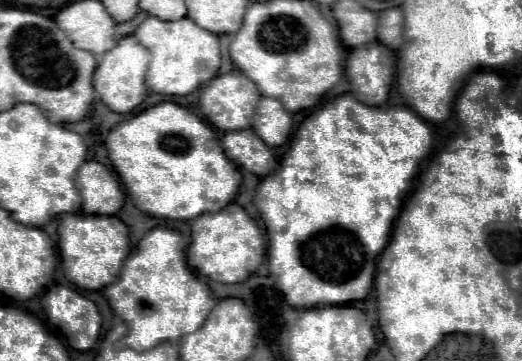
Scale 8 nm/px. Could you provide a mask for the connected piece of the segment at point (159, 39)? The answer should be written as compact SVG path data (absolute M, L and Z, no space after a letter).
M148 17L138 25L134 35L148 49L147 51L144 49L144 53L150 51L150 59L146 65L148 67L146 85L154 93L172 95L172 97L190 95L202 83L216 77L220 69L218 35L204 31L202 27L192 23L192 19L188 17L178 21L162 21L156 17Z

